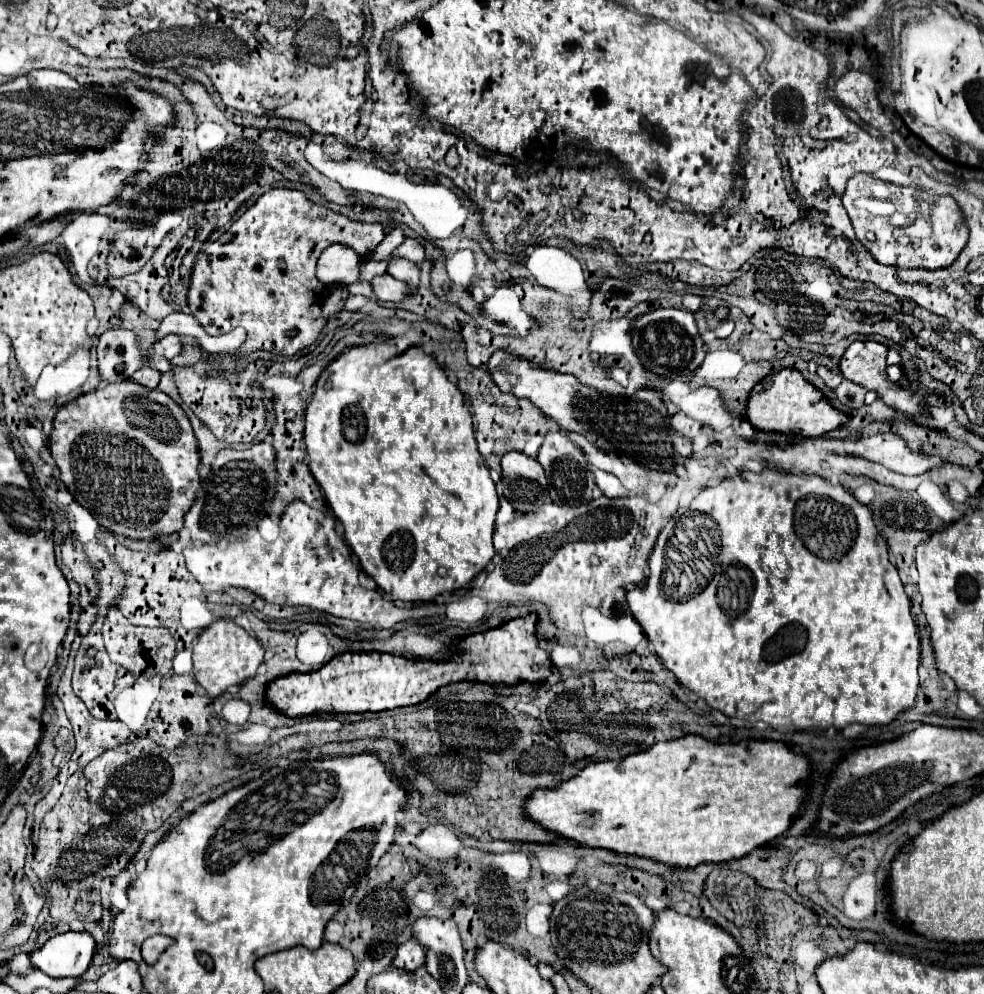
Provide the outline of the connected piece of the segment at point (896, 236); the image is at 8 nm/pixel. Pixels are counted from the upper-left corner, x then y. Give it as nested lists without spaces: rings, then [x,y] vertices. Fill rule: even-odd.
[[[856,174],[848,180],[842,204],[852,220],[856,238],[880,264],[938,270],[950,266],[968,242],[962,210],[950,196],[926,194],[918,188],[876,180],[870,174]]]

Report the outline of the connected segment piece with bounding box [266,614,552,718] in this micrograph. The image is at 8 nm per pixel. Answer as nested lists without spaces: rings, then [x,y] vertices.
[[[528,614],[518,620],[460,640],[460,656],[452,660],[408,660],[404,656],[366,652],[338,654],[324,668],[308,674],[290,674],[268,684],[266,700],[282,714],[296,718],[316,712],[380,712],[424,702],[444,684],[478,680],[486,684],[538,684],[550,676],[550,654],[536,646],[536,616]]]

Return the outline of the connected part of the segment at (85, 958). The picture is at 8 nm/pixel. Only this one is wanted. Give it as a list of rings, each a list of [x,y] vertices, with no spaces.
[[[64,932],[32,952],[34,966],[52,978],[82,976],[94,956],[96,942],[88,932]]]

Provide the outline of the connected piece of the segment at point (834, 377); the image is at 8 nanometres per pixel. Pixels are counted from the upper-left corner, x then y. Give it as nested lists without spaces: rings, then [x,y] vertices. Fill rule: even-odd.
[[[818,366],[818,376],[824,380],[824,384],[826,384],[830,390],[834,390],[834,388],[842,382],[842,376],[840,376],[840,374],[830,372],[830,370],[824,368],[824,366]]]

